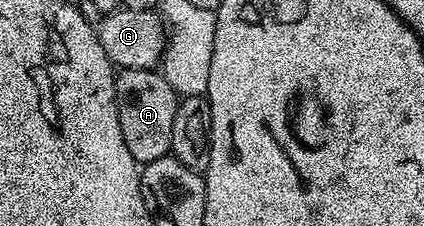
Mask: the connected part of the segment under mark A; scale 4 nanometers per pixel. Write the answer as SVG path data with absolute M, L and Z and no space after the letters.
M124 69L115 76L116 103L120 131L124 131L124 143L135 163L155 161L170 153L172 123L180 100L179 94L154 69Z

